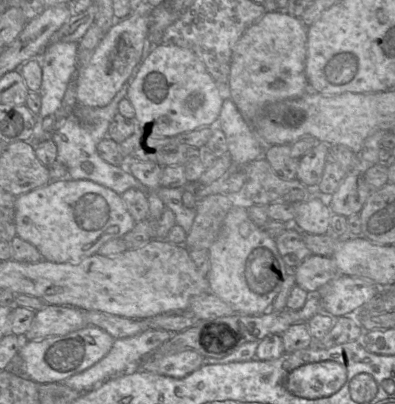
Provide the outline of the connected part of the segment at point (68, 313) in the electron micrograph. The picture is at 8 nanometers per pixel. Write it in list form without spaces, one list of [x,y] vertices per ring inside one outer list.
[[[45,304],[35,317],[23,340],[34,341],[63,336],[87,326],[83,313],[73,306]]]

